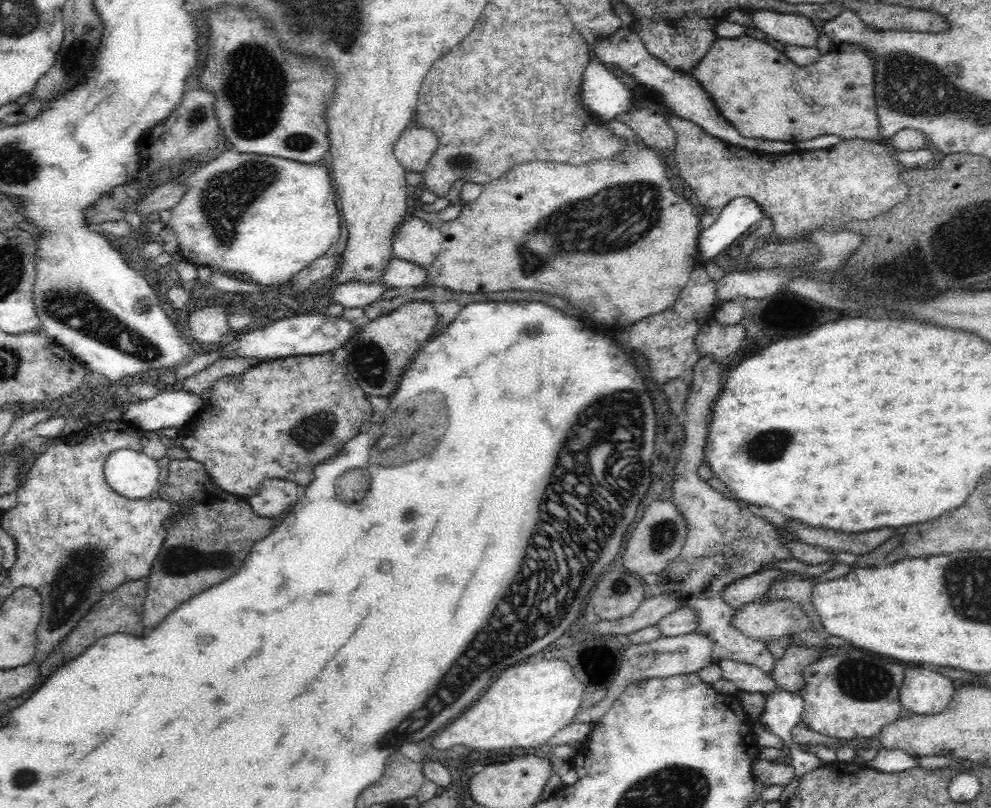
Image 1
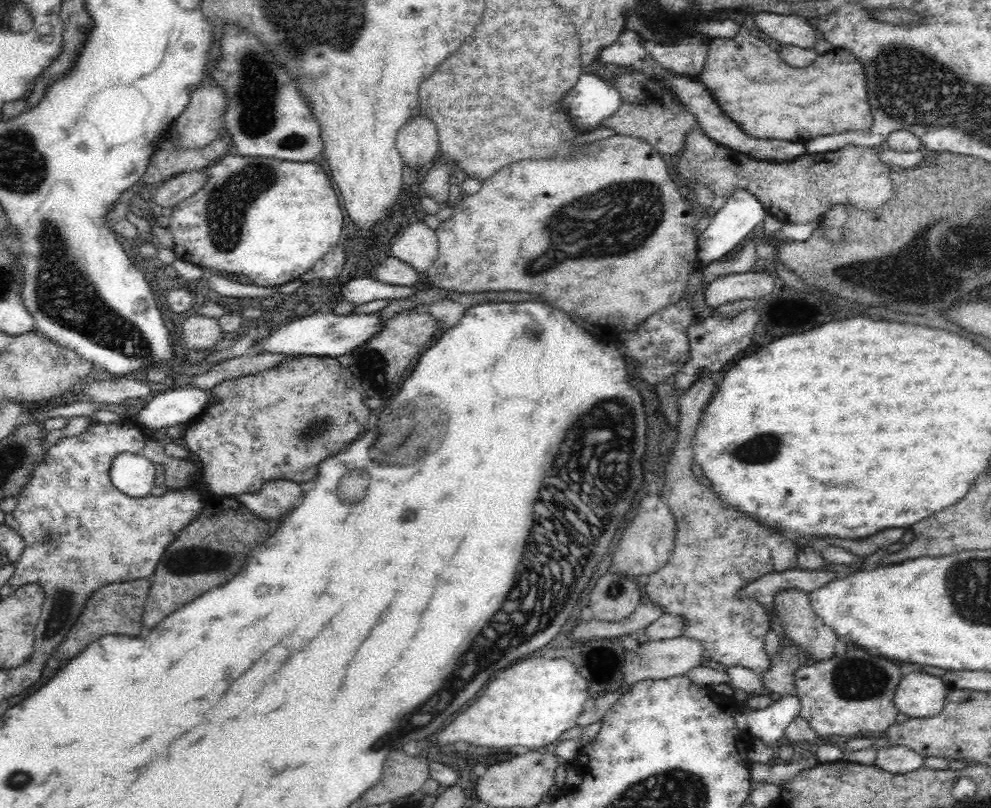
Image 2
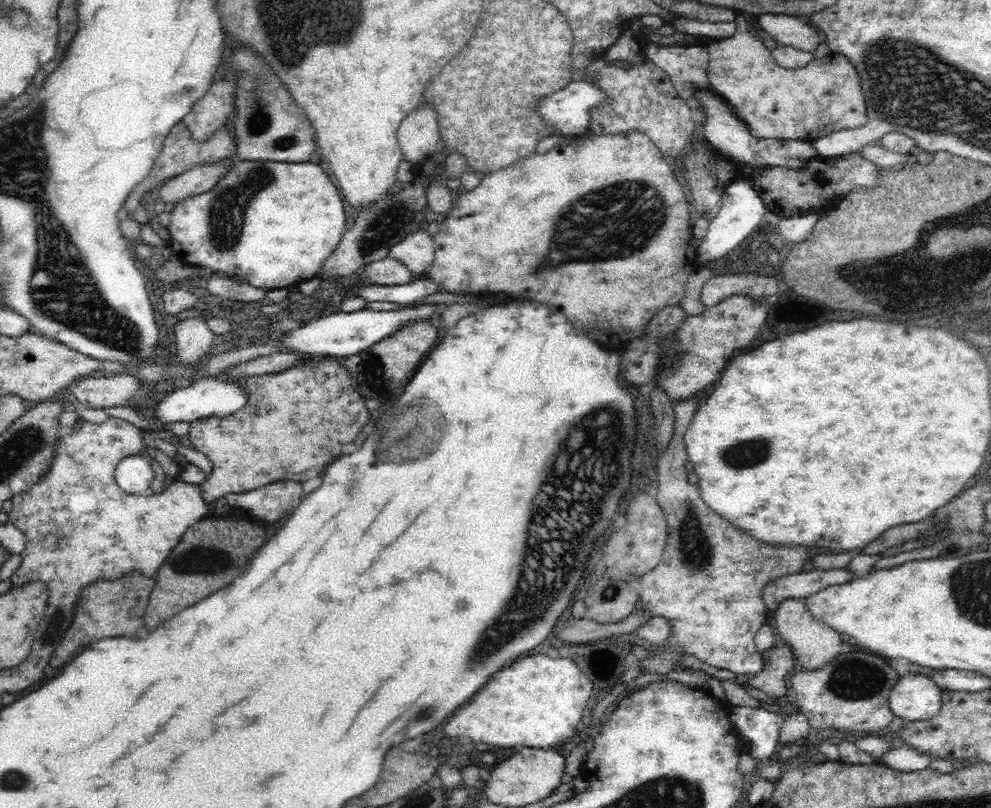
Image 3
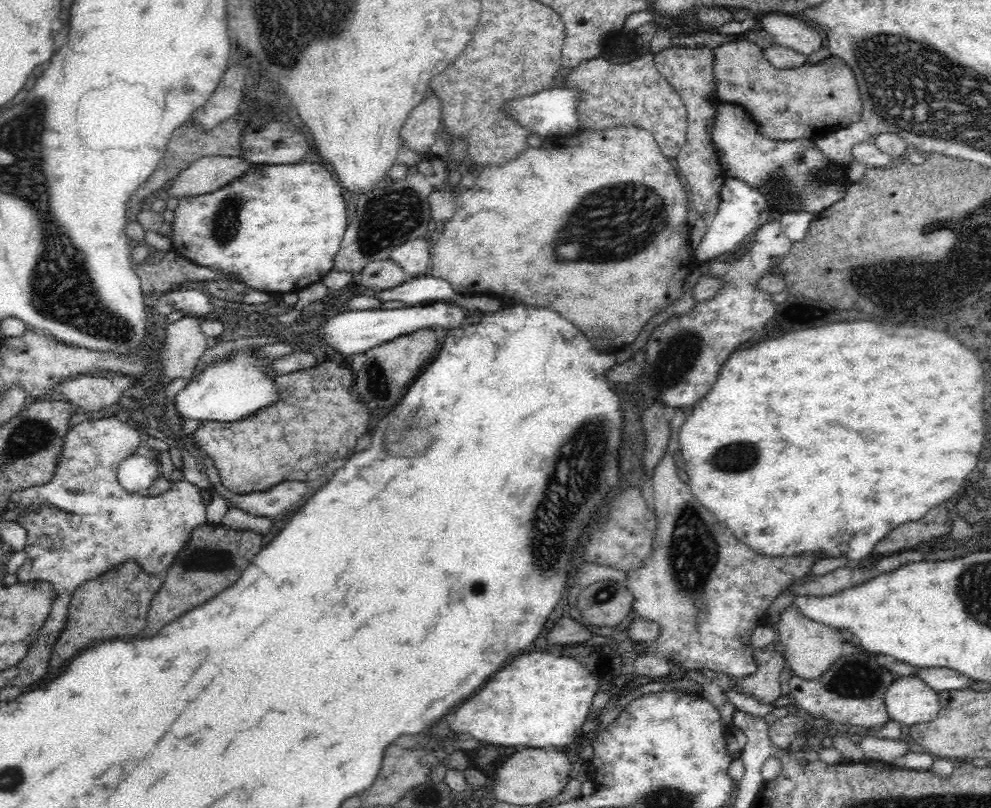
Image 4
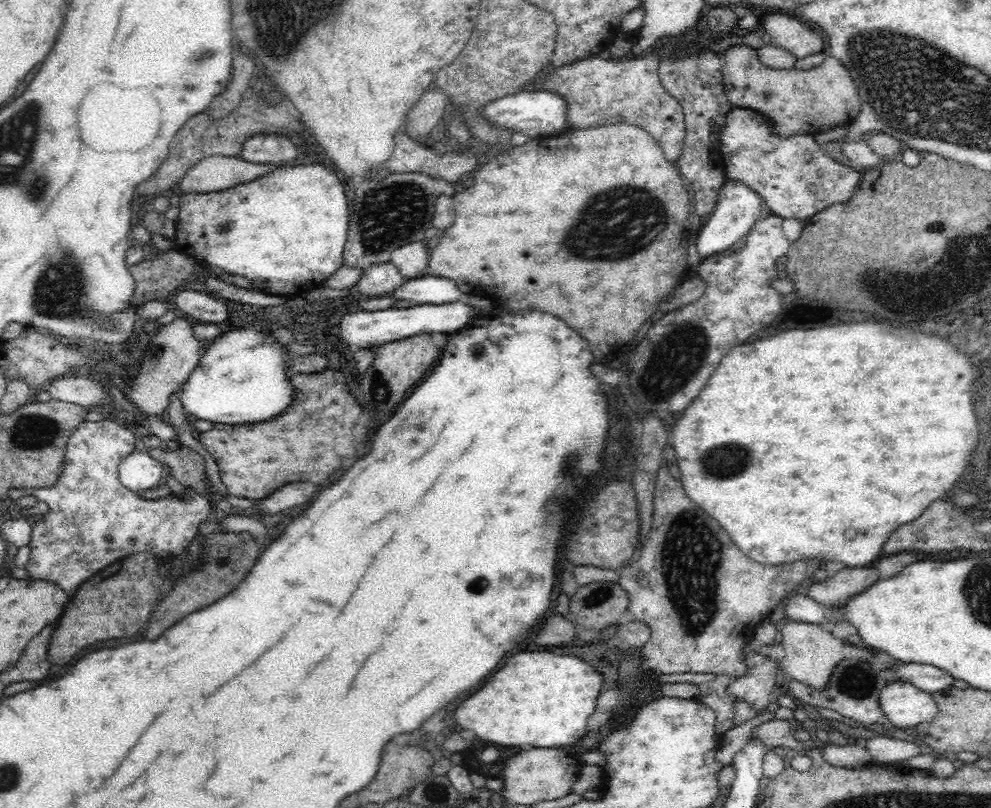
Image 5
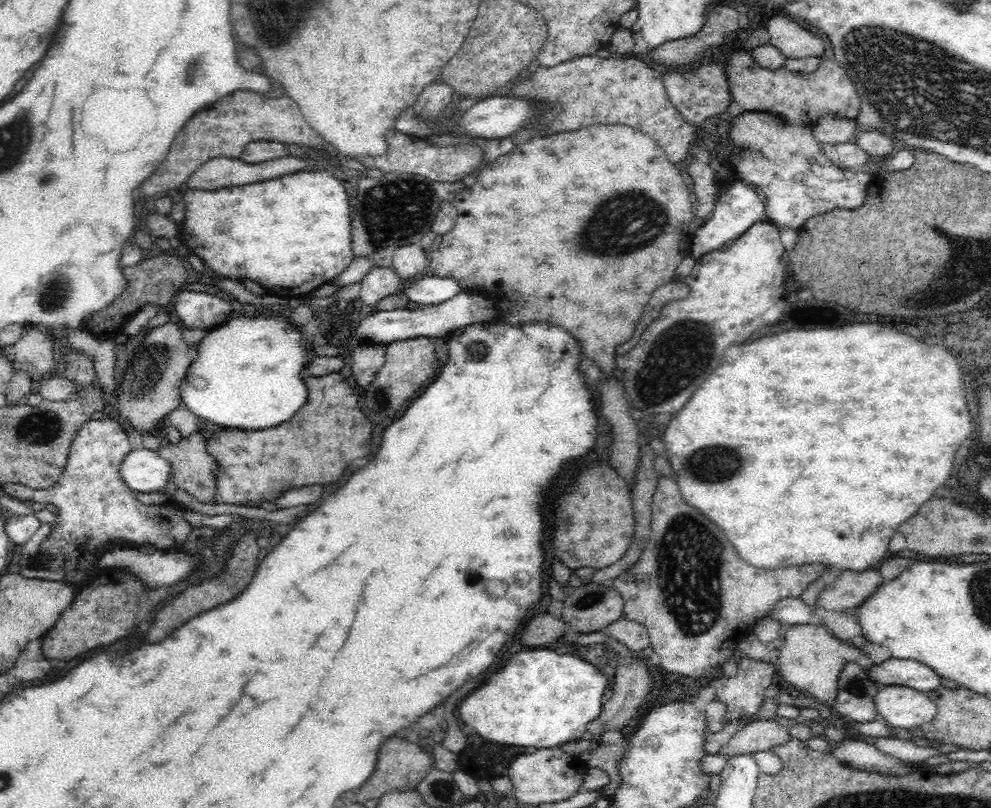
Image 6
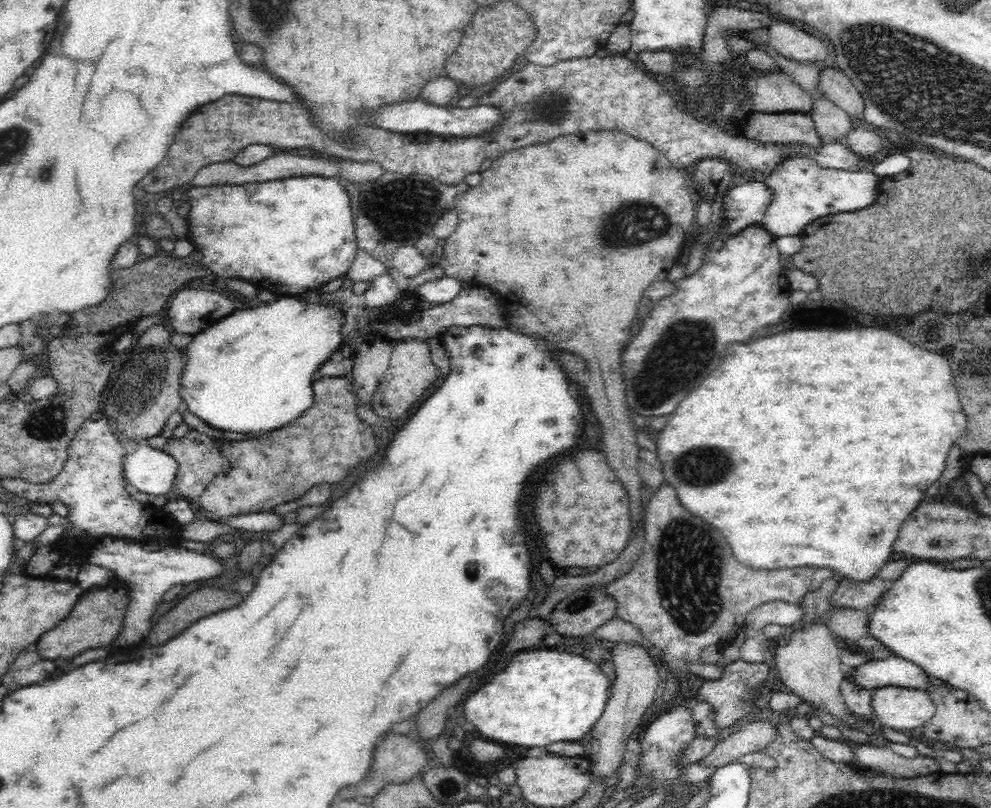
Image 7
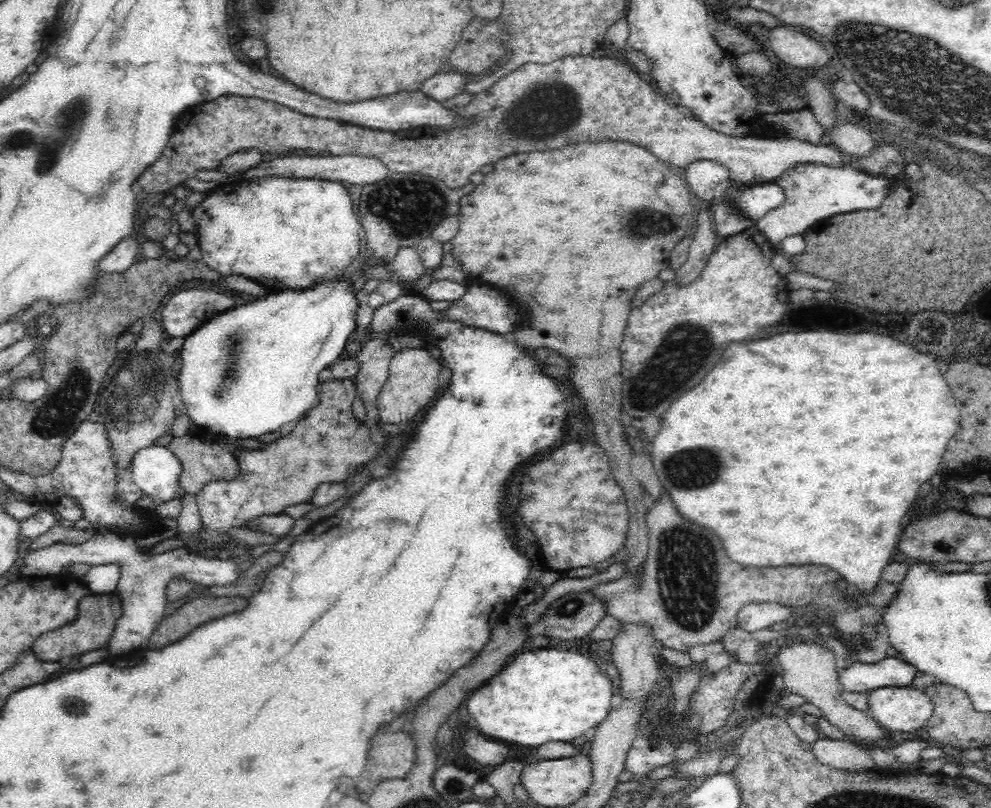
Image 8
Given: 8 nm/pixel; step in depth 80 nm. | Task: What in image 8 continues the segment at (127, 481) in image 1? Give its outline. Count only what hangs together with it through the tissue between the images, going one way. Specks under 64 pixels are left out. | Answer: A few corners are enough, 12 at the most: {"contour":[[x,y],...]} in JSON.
{"contour":[[154,444],[132,458],[132,479],[160,502],[180,495],[182,468]]}

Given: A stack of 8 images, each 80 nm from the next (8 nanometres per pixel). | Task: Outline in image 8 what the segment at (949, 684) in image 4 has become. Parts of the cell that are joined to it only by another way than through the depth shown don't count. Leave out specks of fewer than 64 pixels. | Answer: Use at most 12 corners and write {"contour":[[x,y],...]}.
{"contour":[[896,657],[838,671],[843,691],[914,687],[915,666]]}

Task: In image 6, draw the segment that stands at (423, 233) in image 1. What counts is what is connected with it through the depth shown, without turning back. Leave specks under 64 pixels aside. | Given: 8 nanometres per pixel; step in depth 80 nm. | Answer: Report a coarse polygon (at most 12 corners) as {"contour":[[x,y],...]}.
{"contour":[[419,243],[399,247],[391,266],[402,280],[428,273],[428,250]]}

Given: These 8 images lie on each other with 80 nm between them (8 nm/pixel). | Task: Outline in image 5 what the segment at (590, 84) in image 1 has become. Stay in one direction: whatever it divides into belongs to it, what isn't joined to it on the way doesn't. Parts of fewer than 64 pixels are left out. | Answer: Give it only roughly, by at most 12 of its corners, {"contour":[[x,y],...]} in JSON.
{"contour":[[555,92],[490,102],[487,122],[526,136],[569,132],[567,102]]}

